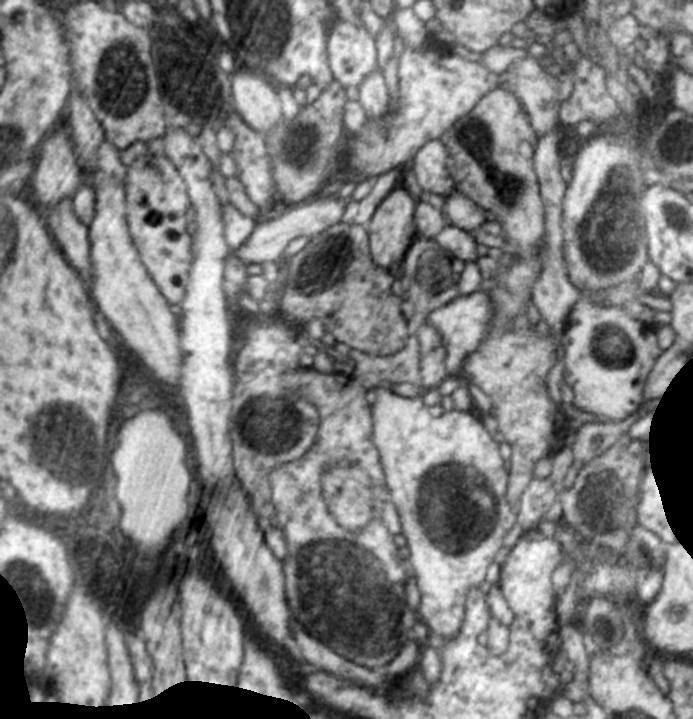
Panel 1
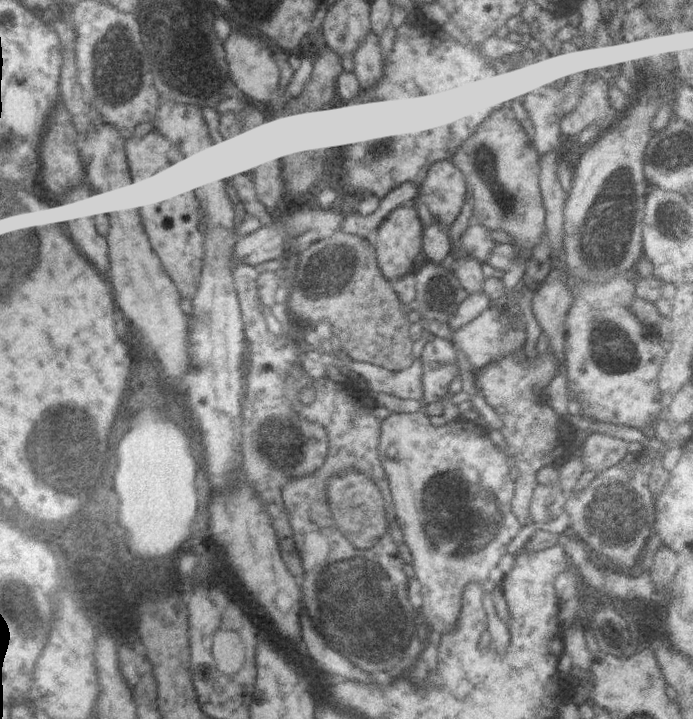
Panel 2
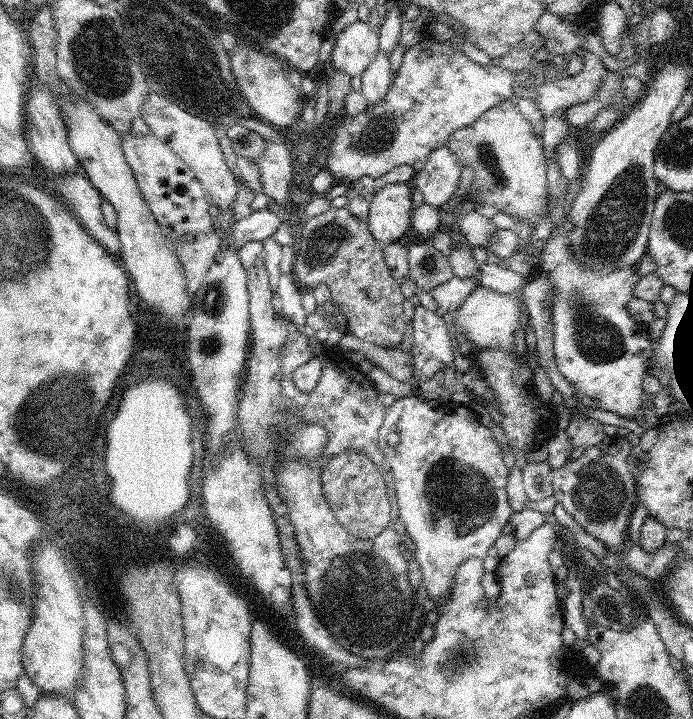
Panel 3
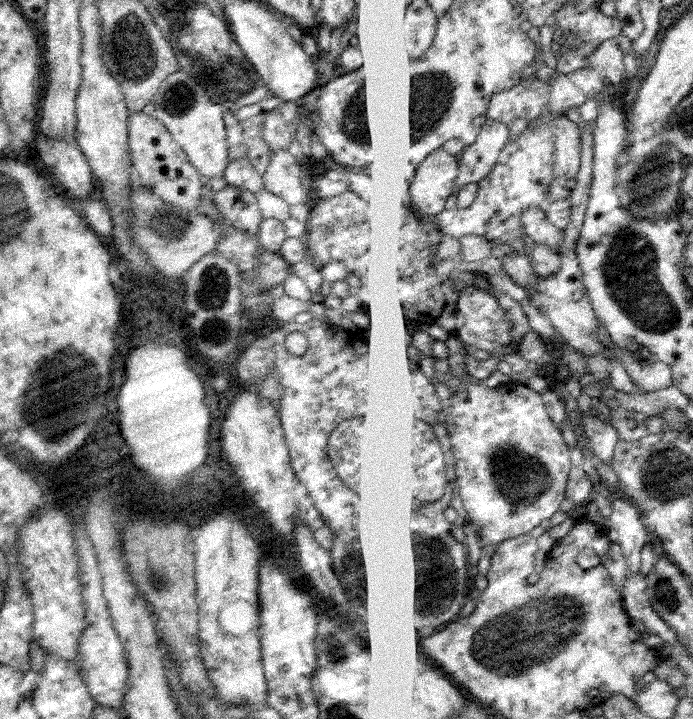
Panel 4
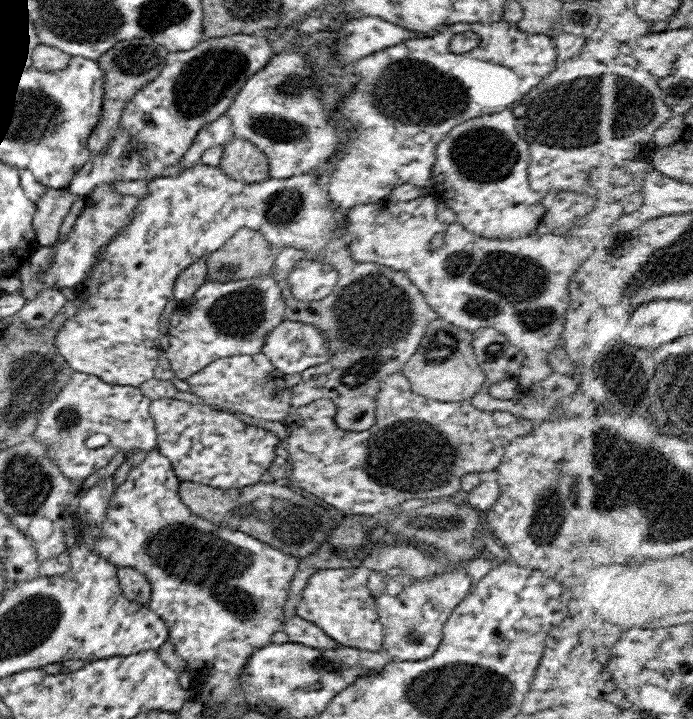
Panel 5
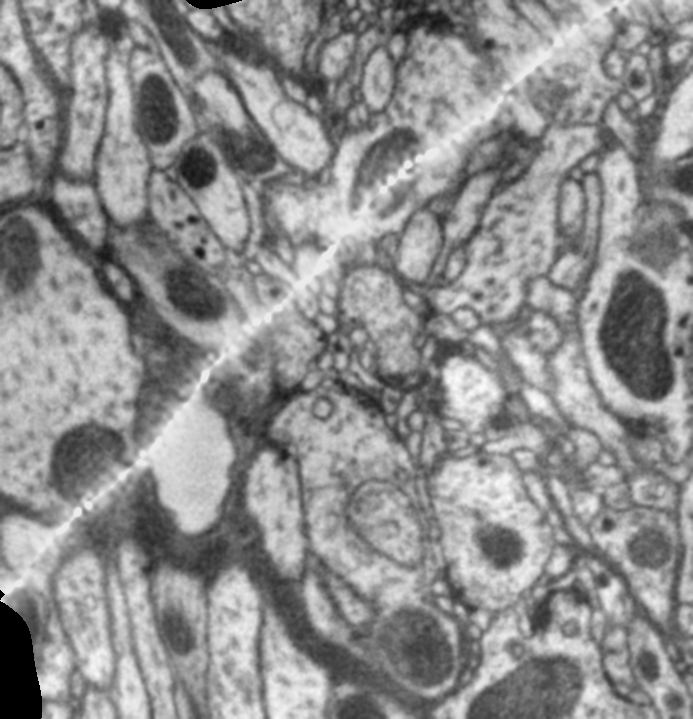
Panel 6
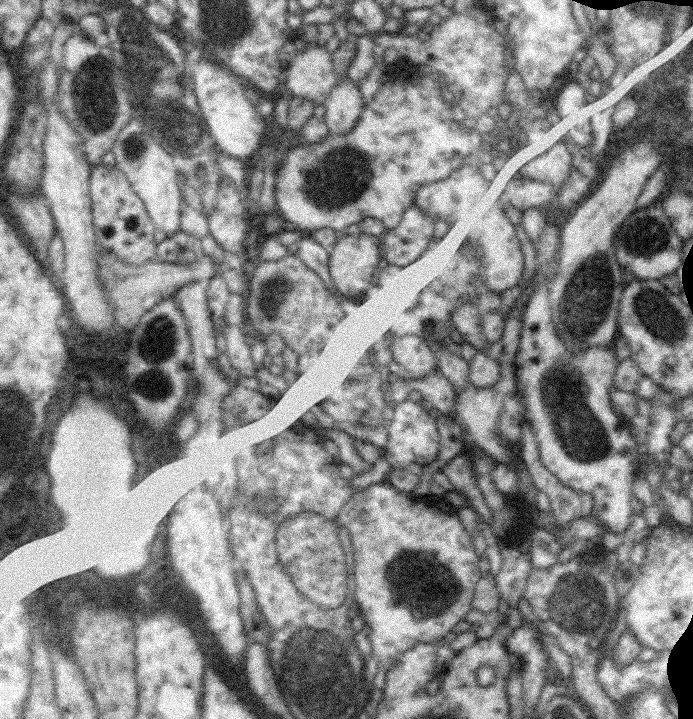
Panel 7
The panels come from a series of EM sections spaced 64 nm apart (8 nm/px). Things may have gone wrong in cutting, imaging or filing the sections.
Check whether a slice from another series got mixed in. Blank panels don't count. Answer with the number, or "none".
5

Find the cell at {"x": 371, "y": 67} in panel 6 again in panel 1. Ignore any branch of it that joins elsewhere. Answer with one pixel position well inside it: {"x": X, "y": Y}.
{"x": 373, "y": 94}

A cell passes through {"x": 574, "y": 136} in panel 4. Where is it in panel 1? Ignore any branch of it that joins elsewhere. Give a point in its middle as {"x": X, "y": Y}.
{"x": 494, "y": 147}

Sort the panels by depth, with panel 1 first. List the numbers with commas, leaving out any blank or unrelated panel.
1, 2, 3, 7, 4, 6

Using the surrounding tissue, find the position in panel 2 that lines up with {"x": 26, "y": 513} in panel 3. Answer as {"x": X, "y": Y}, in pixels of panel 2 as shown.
{"x": 41, "y": 540}

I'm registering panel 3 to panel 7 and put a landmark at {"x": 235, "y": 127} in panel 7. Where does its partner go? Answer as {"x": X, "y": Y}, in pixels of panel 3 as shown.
{"x": 281, "y": 100}

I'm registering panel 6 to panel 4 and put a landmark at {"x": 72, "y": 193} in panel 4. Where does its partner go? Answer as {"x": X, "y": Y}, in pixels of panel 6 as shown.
{"x": 89, "y": 248}

